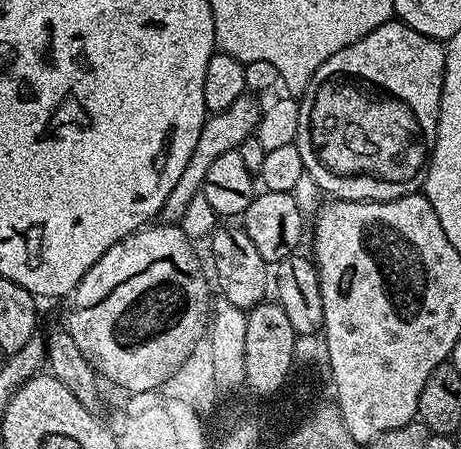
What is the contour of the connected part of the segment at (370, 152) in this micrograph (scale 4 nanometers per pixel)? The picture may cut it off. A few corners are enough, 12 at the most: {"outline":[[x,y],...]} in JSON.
{"outline":[[389,21],[299,100],[307,178],[363,203],[428,176],[445,48]]}

